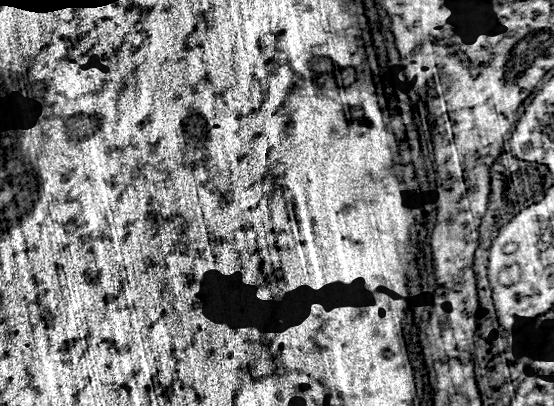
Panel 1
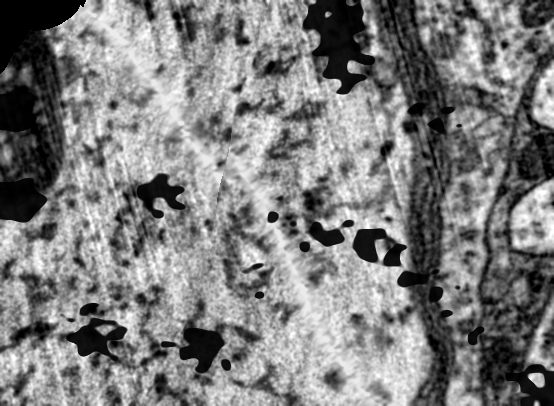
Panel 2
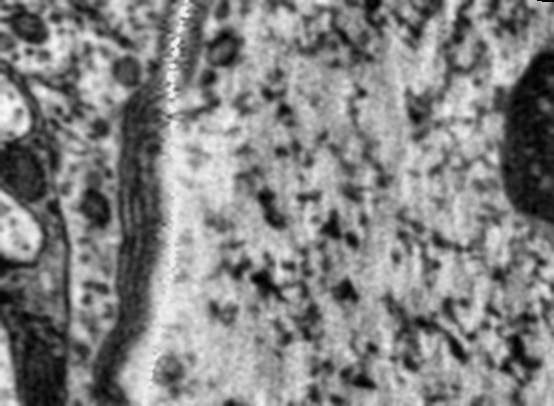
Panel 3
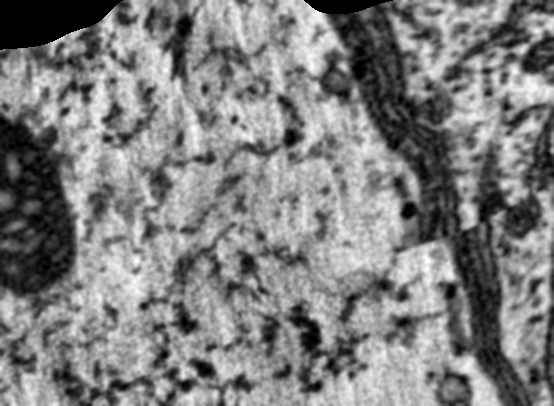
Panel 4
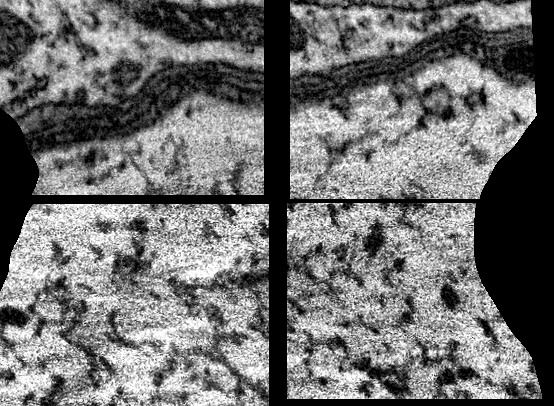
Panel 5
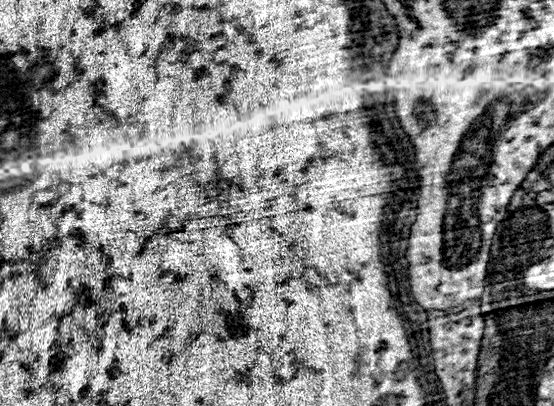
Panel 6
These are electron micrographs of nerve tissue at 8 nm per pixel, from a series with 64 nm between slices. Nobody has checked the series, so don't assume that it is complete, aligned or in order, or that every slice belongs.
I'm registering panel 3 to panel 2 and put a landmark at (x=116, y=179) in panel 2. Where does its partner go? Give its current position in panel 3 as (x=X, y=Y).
(x=438, y=198)

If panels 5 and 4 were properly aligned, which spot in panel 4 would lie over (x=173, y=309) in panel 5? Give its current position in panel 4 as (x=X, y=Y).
(x=215, y=182)

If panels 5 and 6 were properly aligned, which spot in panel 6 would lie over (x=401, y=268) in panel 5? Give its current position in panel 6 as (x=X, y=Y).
(x=210, y=346)

